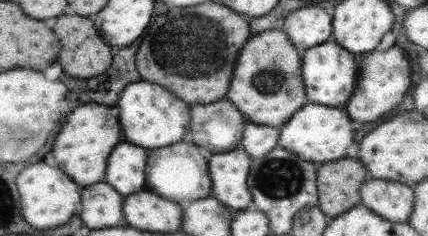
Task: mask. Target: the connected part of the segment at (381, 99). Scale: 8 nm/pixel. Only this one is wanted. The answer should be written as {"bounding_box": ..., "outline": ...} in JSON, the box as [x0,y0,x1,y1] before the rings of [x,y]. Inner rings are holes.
{"bounding_box":[343,47,410,123],"outline":[[[397,47],[380,51],[371,50],[365,54],[358,66],[357,74],[358,80],[352,94],[343,106],[351,122],[369,123],[369,121],[375,121],[385,111],[389,111],[393,105],[401,103],[401,97],[409,87],[410,72],[407,69],[407,59],[405,59],[403,51]]]}

